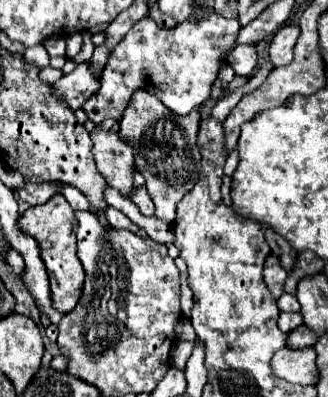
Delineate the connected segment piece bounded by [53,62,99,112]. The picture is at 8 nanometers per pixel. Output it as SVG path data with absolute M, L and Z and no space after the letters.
M87 62L79 64L71 74L65 74L53 84L53 96L65 100L73 112L79 110L97 90L99 82L93 78L93 74L89 74Z

